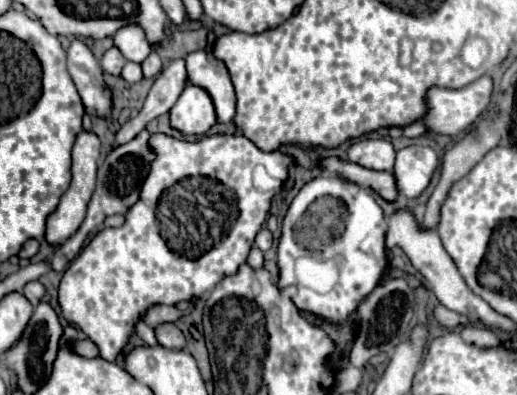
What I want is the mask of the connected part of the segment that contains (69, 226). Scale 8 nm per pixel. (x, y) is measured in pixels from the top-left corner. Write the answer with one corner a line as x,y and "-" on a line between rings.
80,131
76,141
74,141
74,147
72,147
71,158
71,182
68,191
62,195
56,211
48,217
46,221
46,241
50,245
62,245
66,239
70,239
78,227
82,225
84,217
86,217
86,207
88,207
88,201
92,197
92,191
95,189
97,171
98,171
98,157
100,157
100,139
96,133
92,131

